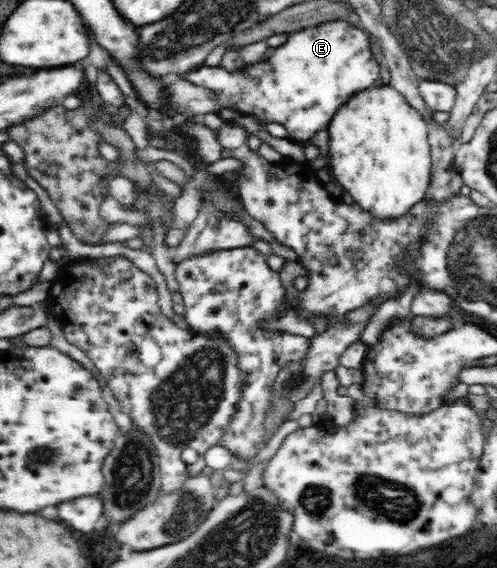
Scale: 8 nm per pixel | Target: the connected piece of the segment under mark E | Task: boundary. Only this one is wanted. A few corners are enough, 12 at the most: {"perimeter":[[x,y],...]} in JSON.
{"perimeter":[[344,20],[182,76],[223,113],[311,141],[381,66]]}

